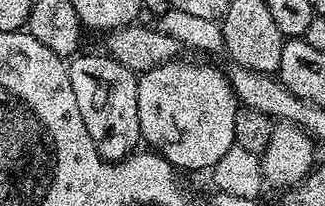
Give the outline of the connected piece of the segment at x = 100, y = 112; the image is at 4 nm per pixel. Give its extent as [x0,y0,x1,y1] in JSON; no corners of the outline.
[69,52,142,162]

